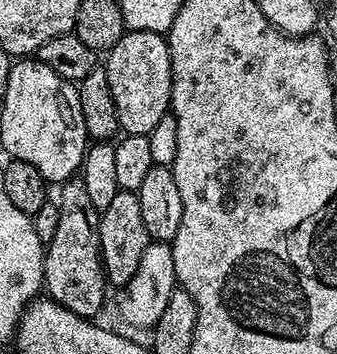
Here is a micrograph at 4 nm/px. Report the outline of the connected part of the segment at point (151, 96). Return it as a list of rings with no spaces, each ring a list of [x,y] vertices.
[[[127,30],[104,59],[109,91],[116,104],[119,128],[130,135],[147,135],[169,112],[171,55],[169,40],[147,30]]]

